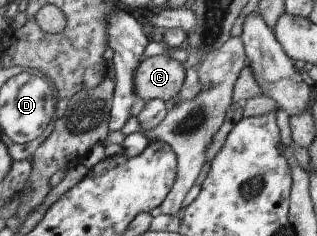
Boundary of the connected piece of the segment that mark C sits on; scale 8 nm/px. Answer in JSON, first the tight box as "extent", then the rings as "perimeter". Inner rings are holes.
{"extent":[135,56,186,101],"perimeter":[[[169,56],[147,57],[135,71],[135,92],[141,99],[170,101],[178,97],[185,79],[186,73],[181,63]]]}

